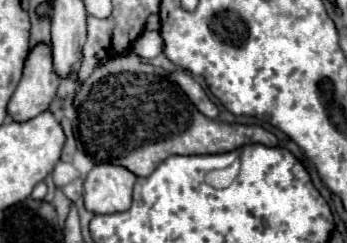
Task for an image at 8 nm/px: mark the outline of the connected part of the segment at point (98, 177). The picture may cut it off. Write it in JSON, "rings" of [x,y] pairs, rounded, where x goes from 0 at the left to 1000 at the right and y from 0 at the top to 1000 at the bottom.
{"rings":[[[280,675],[239,749],[245,856],[268,881],[360,872],[378,848],[378,782],[395,724],[354,683]]]}

